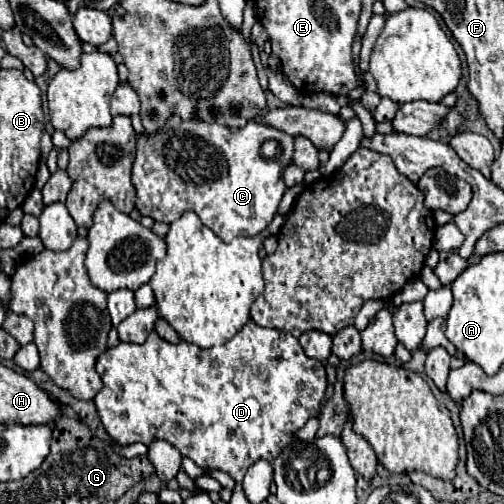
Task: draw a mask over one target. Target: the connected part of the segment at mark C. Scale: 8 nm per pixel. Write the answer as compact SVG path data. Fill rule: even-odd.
M173 119L171 125L165 125L157 133L153 133L153 135L145 133L145 135L137 137L137 157L135 157L135 163L133 163L133 185L137 189L137 209L139 209L141 215L149 215L155 221L163 221L163 223L173 223L185 211L193 211L223 241L231 241L235 237L253 237L253 235L259 235L273 221L273 217L277 213L277 207L279 207L279 203L281 203L281 199L283 199L283 195L287 191L287 185L283 183L283 169L291 163L291 153L293 153L293 137L287 135L287 133L283 133L283 131L277 131L275 127L269 127L265 123L249 121L243 129L229 129L229 127L223 127L223 125L217 125L217 123L205 123L205 121L185 121L185 123L181 123L181 119L177 123Z

